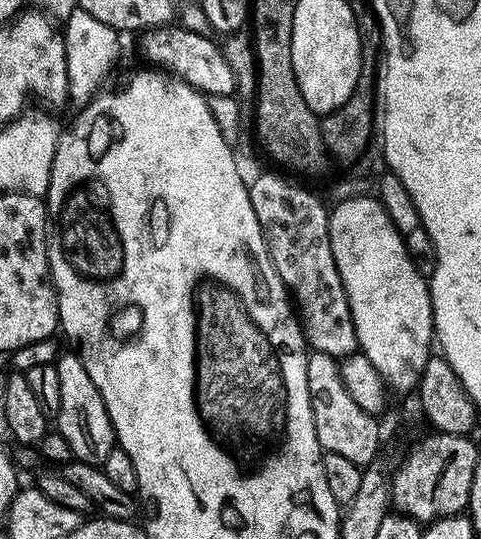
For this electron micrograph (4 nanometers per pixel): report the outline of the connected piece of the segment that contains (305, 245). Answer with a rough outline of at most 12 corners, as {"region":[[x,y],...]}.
{"region":[[268,170],[248,188],[309,349],[357,351],[329,209]]}

